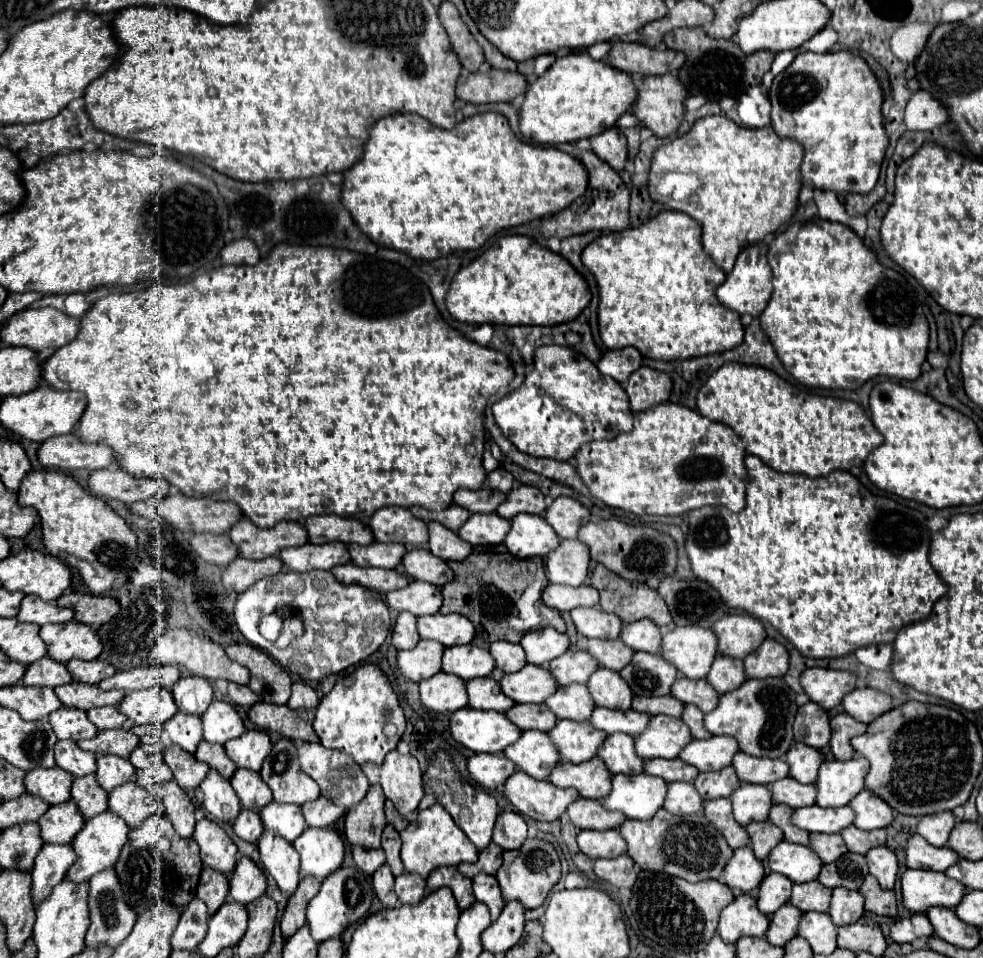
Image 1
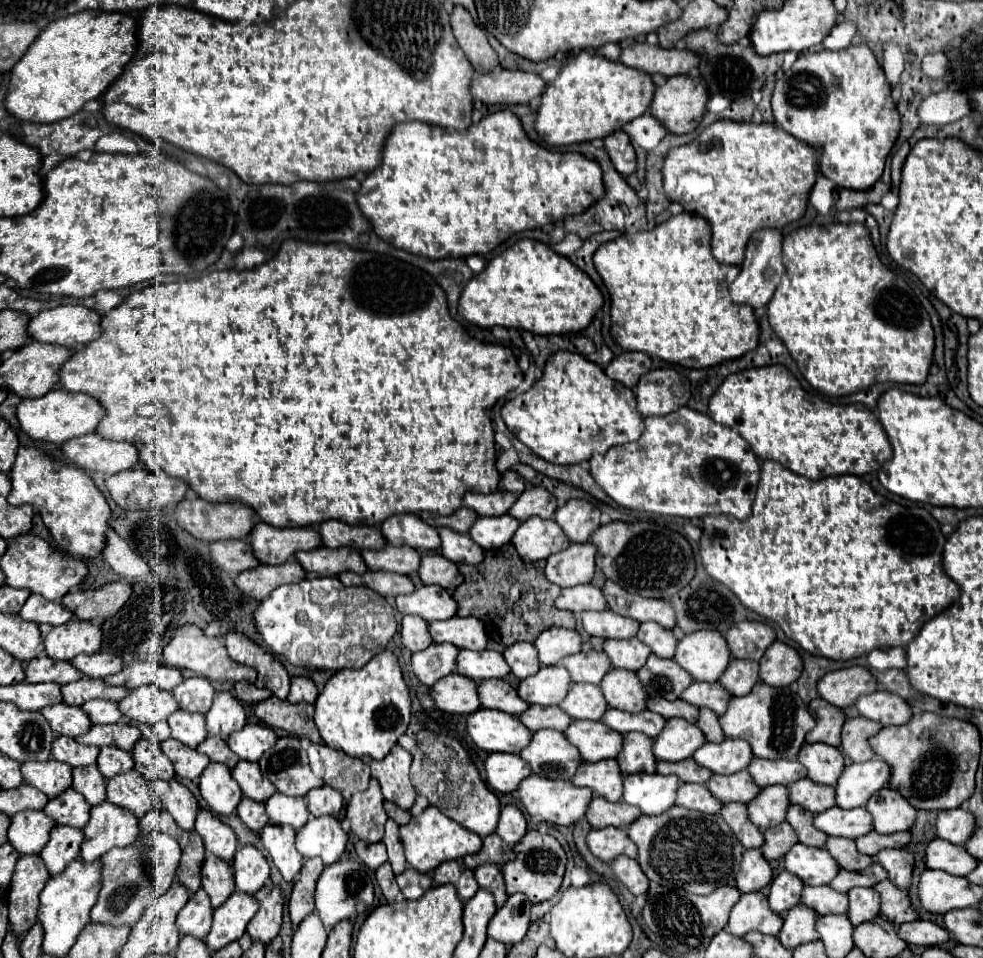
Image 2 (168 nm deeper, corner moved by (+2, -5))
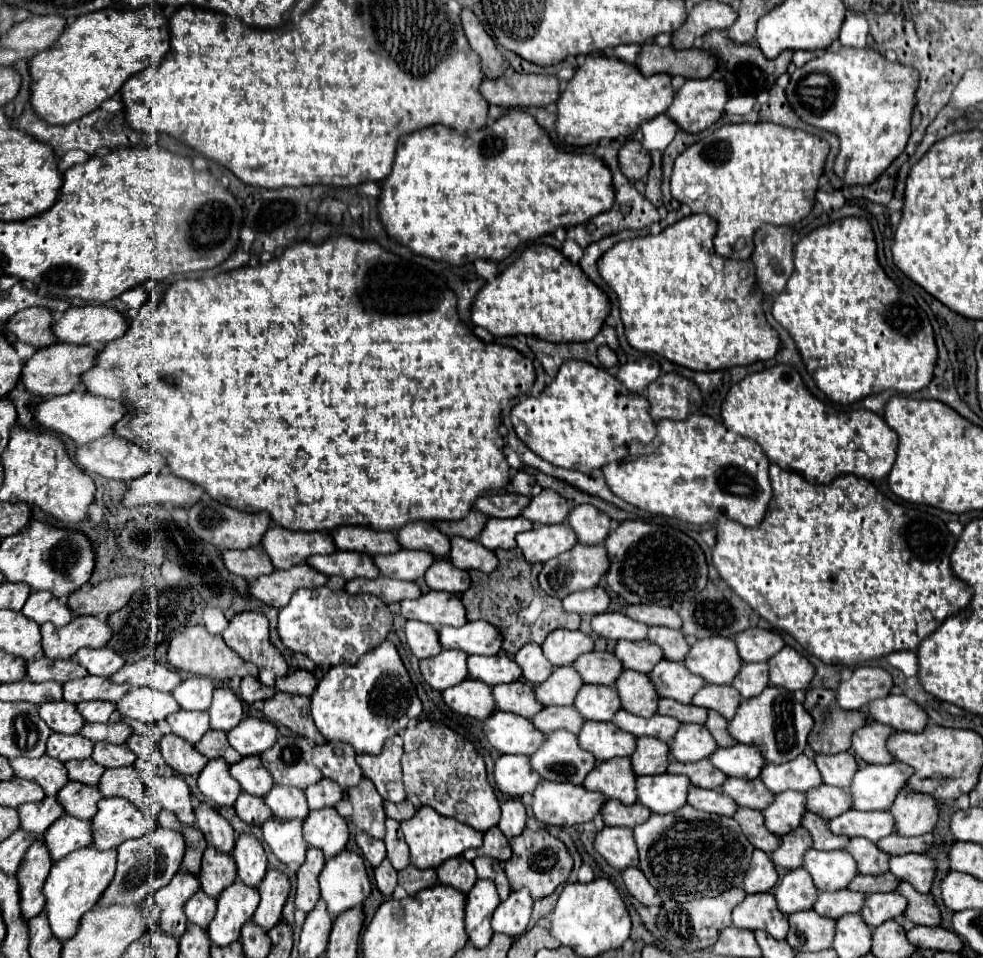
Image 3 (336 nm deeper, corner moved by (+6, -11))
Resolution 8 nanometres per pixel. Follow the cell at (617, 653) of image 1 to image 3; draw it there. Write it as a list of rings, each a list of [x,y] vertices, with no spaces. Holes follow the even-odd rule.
[[[648,639],[644,641],[618,641],[616,657],[624,663],[624,669],[634,669],[640,673],[650,673],[654,665],[664,657],[662,649]]]

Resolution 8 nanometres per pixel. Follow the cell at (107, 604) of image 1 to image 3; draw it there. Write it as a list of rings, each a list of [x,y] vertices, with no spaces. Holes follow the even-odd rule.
[[[124,575],[106,579],[98,585],[88,585],[90,589],[78,589],[68,597],[68,607],[76,615],[96,615],[108,617],[122,609],[130,597],[142,587],[140,575]]]

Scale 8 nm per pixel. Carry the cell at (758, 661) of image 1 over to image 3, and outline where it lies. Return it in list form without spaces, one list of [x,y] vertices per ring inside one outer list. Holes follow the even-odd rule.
[[[784,647],[770,661],[770,685],[784,687],[788,691],[808,689],[814,677],[814,665],[796,649]]]

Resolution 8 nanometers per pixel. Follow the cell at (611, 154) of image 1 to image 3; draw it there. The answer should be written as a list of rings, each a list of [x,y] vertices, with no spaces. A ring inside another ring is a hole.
[[[628,141],[620,153],[620,167],[622,173],[630,179],[630,181],[638,181],[644,179],[652,167],[652,157],[650,153],[638,143],[638,141]]]

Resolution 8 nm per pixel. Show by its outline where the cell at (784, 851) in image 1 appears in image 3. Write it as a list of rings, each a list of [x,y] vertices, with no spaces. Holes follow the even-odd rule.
[[[810,849],[804,857],[804,869],[810,871],[820,891],[840,891],[858,875],[854,857],[846,849],[818,851]]]

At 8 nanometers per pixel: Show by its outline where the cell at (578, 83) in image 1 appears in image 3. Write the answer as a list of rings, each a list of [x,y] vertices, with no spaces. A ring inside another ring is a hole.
[[[588,55],[558,99],[556,131],[560,141],[578,147],[604,139],[612,141],[618,137],[630,137],[642,123],[666,113],[672,99],[674,89],[670,75],[658,73],[646,77],[634,63],[616,57]]]

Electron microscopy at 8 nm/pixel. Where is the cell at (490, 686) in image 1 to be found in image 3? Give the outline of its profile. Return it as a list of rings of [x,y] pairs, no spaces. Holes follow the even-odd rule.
[[[524,681],[496,685],[492,693],[494,693],[494,699],[496,699],[500,711],[510,711],[510,713],[532,719],[534,713],[544,709],[542,703],[538,703],[534,699],[534,687],[530,683],[524,683]]]

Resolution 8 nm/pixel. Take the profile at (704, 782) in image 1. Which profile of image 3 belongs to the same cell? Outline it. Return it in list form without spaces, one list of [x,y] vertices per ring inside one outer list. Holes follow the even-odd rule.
[[[730,777],[722,787],[726,795],[730,795],[740,807],[750,807],[750,809],[766,809],[774,801],[774,793],[768,791],[768,787],[762,783],[760,777],[756,779],[738,779]]]

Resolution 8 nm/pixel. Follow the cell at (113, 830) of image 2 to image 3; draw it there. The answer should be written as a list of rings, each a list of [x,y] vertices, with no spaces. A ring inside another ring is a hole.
[[[104,797],[98,801],[98,813],[92,819],[92,833],[94,833],[92,845],[102,851],[112,849],[124,843],[126,839],[142,837],[146,831],[152,831],[152,827],[154,827],[154,821],[150,821],[150,817],[142,813],[138,807],[134,807],[130,801],[122,797]]]

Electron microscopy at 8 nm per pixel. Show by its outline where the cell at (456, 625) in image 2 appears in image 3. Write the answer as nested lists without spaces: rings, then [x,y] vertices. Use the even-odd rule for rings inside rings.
[[[474,621],[462,627],[440,627],[440,643],[444,649],[484,647],[484,649],[460,649],[466,651],[468,655],[496,655],[502,647],[502,633],[486,621]]]

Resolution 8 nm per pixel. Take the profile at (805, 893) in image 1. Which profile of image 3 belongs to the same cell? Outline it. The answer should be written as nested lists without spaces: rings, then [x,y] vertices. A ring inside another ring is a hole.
[[[842,889],[842,891],[826,891],[818,895],[818,901],[814,905],[814,911],[830,917],[830,919],[840,919],[844,913],[858,913],[866,895]]]

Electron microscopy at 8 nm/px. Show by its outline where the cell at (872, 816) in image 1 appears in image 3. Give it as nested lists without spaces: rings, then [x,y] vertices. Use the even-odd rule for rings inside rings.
[[[910,787],[898,793],[890,811],[896,819],[896,833],[902,837],[932,833],[938,821],[938,801],[930,799],[930,795],[910,791]]]

